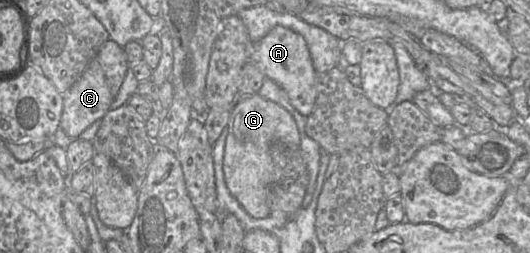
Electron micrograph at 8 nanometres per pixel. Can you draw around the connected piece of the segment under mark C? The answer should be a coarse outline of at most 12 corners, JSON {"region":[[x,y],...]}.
{"region":[[110,38],[63,94],[60,128],[102,119],[130,64]]}

